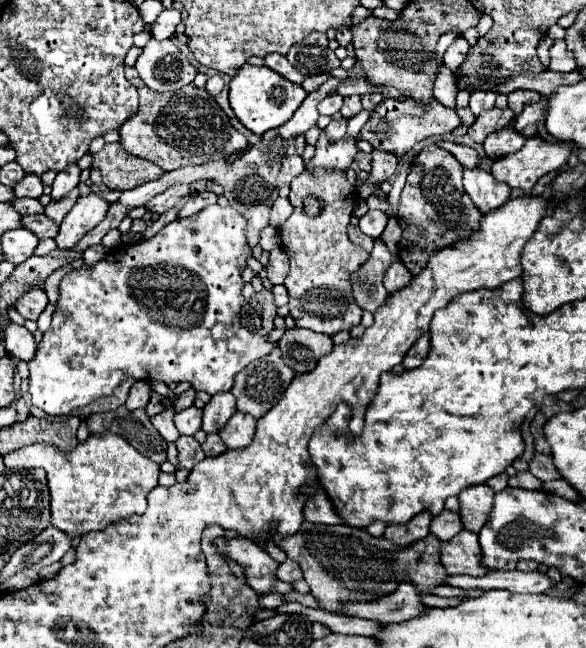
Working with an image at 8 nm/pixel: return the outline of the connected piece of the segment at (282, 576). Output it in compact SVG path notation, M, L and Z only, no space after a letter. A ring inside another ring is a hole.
M285 560L279 566L279 572L275 572L275 576L279 576L279 580L283 580L283 582L295 582L295 580L301 580L303 578L299 564L295 564L291 560Z

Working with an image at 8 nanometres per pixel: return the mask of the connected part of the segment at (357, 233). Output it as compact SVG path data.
M351 216L351 222L349 222L349 238L351 238L357 246L361 246L361 248L365 248L367 252L371 252L371 248L373 248L373 238L367 236L367 234L363 234L363 232L359 230L359 226L357 226L357 216Z

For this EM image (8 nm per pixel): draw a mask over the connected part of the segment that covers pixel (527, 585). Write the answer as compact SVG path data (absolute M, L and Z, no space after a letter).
M493 570L493 572L487 572L485 576L479 576L479 578L473 578L473 576L447 576L447 580L443 584L453 586L453 588L461 588L461 590L501 588L501 590L519 592L519 594L543 594L551 588L551 580L549 580L547 574L519 572L519 570L513 570L513 572Z

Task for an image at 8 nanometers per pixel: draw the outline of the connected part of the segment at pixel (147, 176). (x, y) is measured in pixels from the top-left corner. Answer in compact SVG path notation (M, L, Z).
M119 142L105 144L99 152L95 152L93 166L101 170L103 184L107 188L121 192L163 176L163 170L157 164L147 162L139 156L131 156Z

